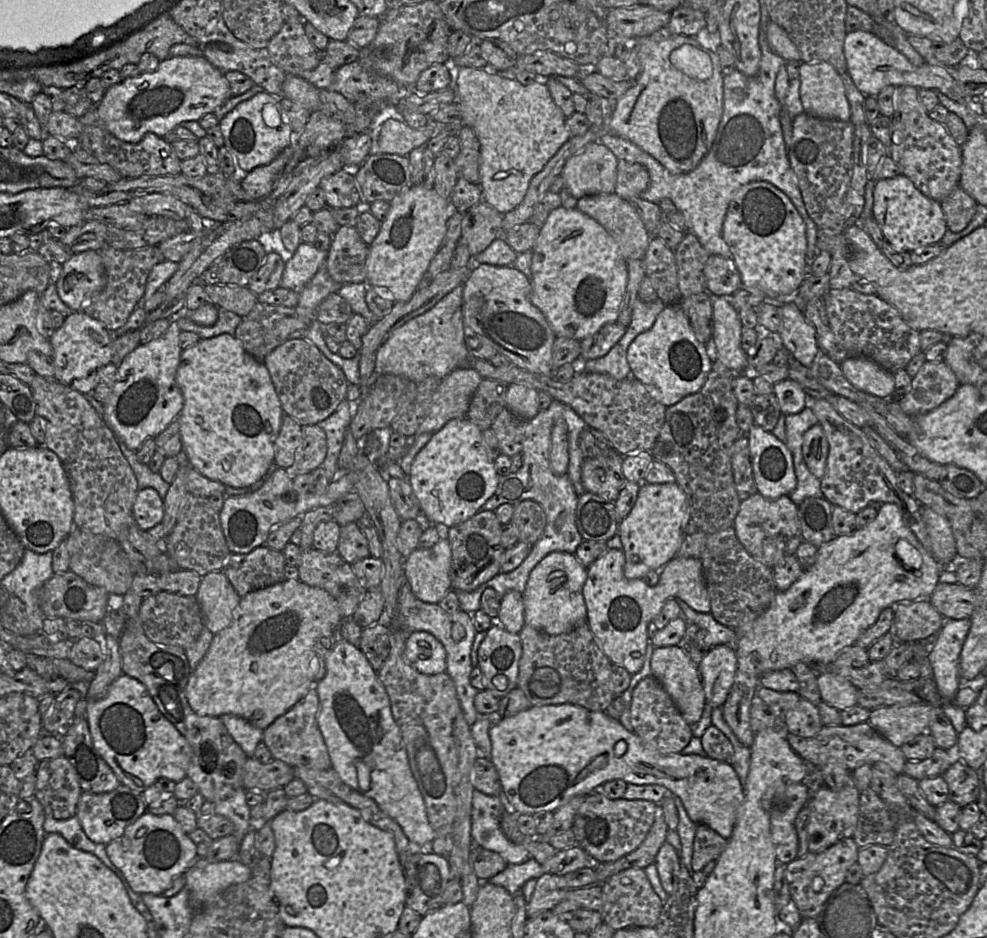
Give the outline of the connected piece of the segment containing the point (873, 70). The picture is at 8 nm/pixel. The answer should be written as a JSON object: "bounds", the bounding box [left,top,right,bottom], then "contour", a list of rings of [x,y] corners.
{"bounds":[843,30,969,104],"contour":[[[856,30],[847,33],[843,49],[847,71],[856,88],[865,96],[876,97],[884,87],[889,85],[913,86],[917,89],[940,91],[953,101],[967,104],[969,98],[958,92],[952,69],[926,62],[921,66],[915,66],[895,47],[886,44],[871,32]]]}

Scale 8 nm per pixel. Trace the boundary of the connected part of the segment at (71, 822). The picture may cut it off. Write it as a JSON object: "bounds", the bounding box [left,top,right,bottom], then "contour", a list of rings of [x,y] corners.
{"bounds":[43,816,125,880],"contour":[[[45,816],[43,829],[46,834],[58,833],[75,848],[94,854],[121,880],[125,879],[121,871],[110,861],[105,850],[106,845],[92,842],[83,831],[76,816],[66,820],[57,820],[50,816]]]}

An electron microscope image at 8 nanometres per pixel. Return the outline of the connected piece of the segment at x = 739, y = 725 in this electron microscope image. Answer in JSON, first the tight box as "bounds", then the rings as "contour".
{"bounds":[722,670,760,748],"contour":[[[737,670],[733,685],[722,705],[723,718],[738,740],[750,748],[755,733],[750,729],[750,706],[759,686],[760,674]]]}

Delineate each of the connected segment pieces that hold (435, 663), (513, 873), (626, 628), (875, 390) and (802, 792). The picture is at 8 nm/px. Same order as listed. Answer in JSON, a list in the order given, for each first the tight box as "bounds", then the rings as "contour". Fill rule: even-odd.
[{"bounds":[405,631,446,675],"contour":[[[413,631],[406,637],[405,661],[418,672],[436,675],[446,672],[446,651],[431,633]]]},{"bounds":[479,859,545,896],"contour":[[[528,859],[522,864],[508,864],[500,873],[488,880],[479,879],[479,887],[482,881],[504,887],[512,896],[520,892],[522,886],[530,879],[538,879],[545,874],[542,865],[534,859]]]},{"bounds":[582,549,710,675],"contour":[[[608,549],[607,551],[605,551],[598,559],[596,559],[589,567],[587,567],[587,579],[583,586],[582,594],[583,594],[583,598],[584,598],[586,609],[587,609],[587,624],[594,636],[594,640],[597,646],[612,664],[625,668],[628,673],[633,675],[641,670],[643,662],[644,662],[646,646],[647,646],[647,643],[649,643],[648,625],[650,624],[652,619],[655,616],[657,616],[657,614],[660,612],[665,601],[667,601],[668,599],[681,599],[694,611],[699,613],[709,613],[710,599],[709,599],[709,595],[708,595],[706,584],[705,584],[702,564],[699,559],[695,559],[691,557],[680,557],[676,555],[673,559],[671,559],[659,570],[659,581],[655,586],[648,586],[642,581],[642,579],[626,578],[623,572],[624,565],[625,565],[625,555],[622,550]]]},{"bounds":[840,357,894,398],"contour":[[[866,357],[844,360],[840,368],[846,379],[857,389],[880,398],[891,398],[894,392],[894,373]]]},{"bounds":[761,781,810,864],"contour":[[[775,781],[764,793],[761,804],[770,818],[771,840],[779,864],[797,859],[798,836],[795,819],[806,805],[810,791],[803,783]]]}]

